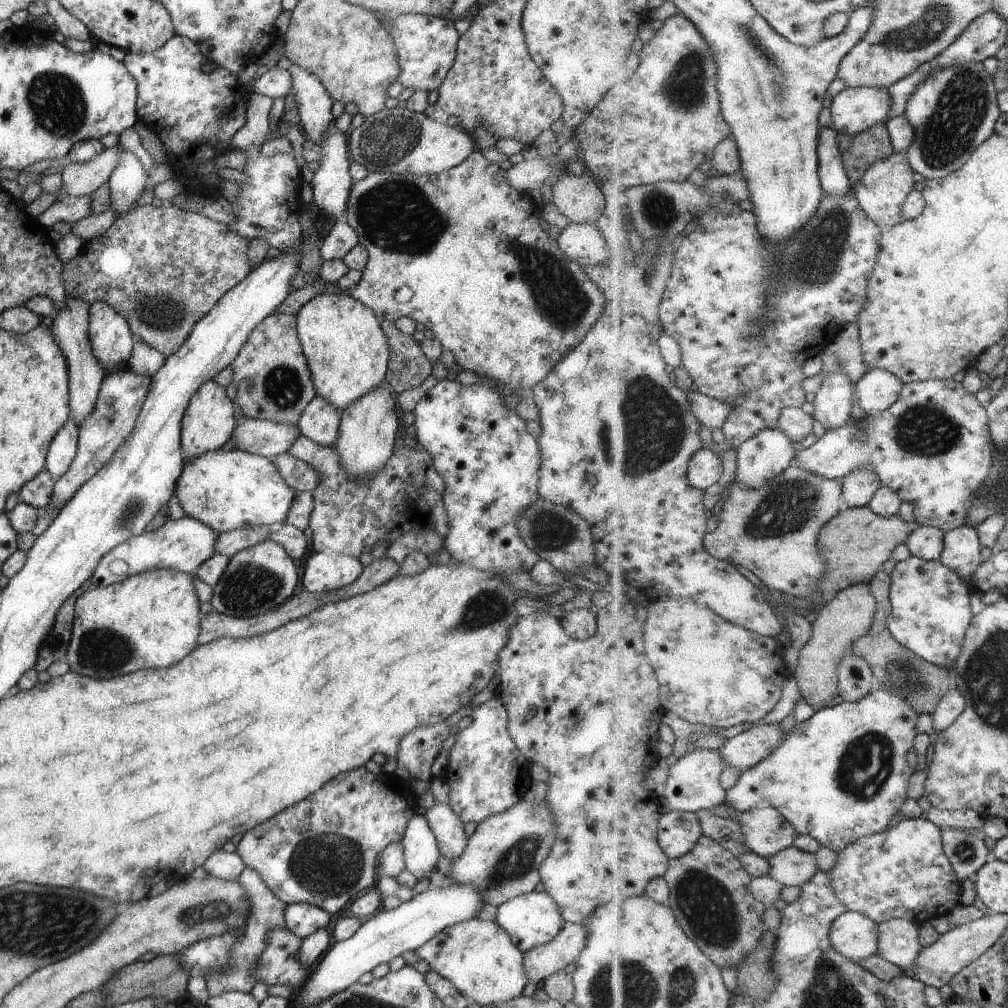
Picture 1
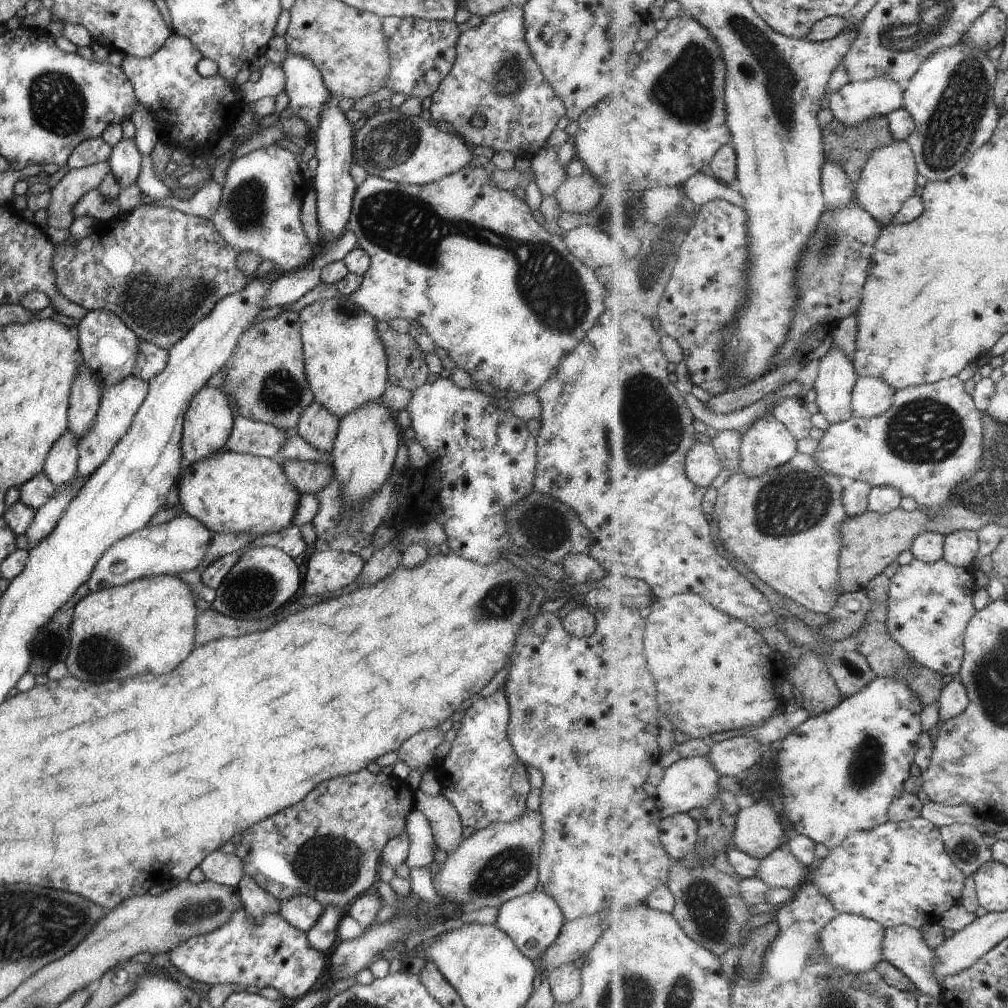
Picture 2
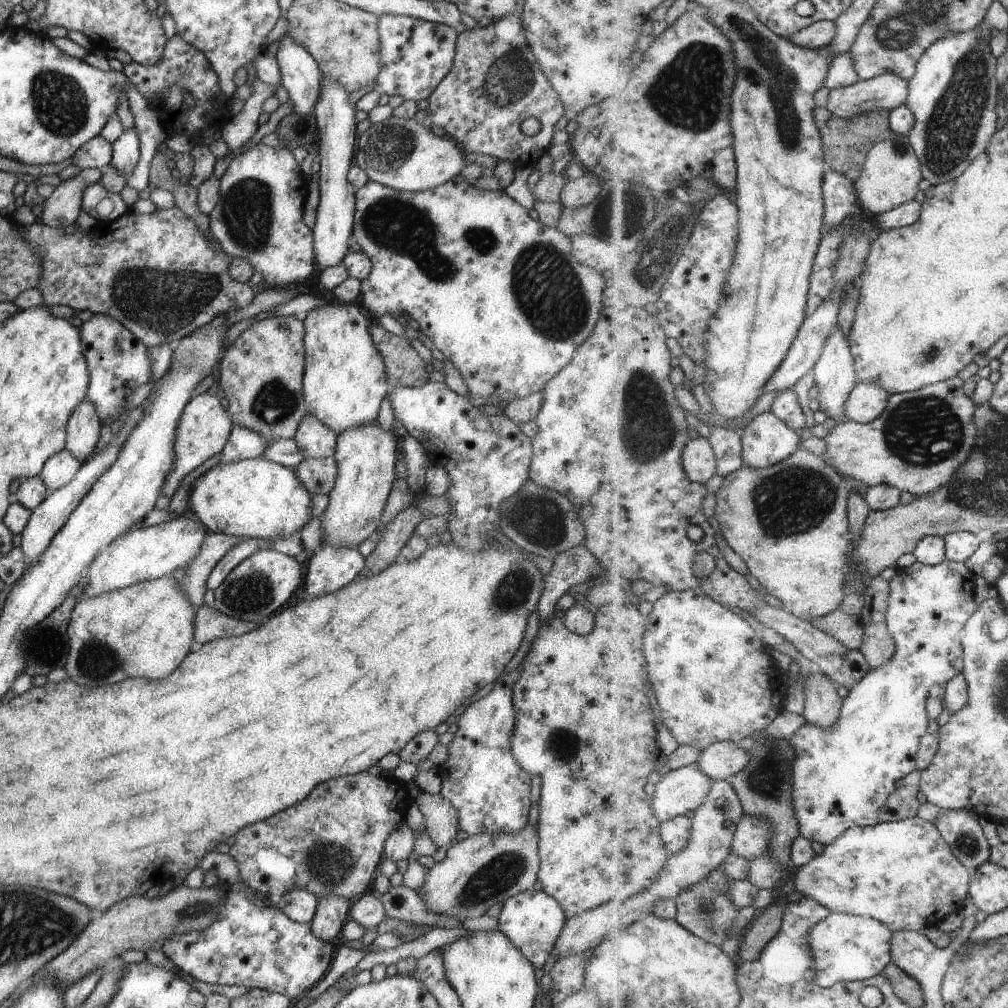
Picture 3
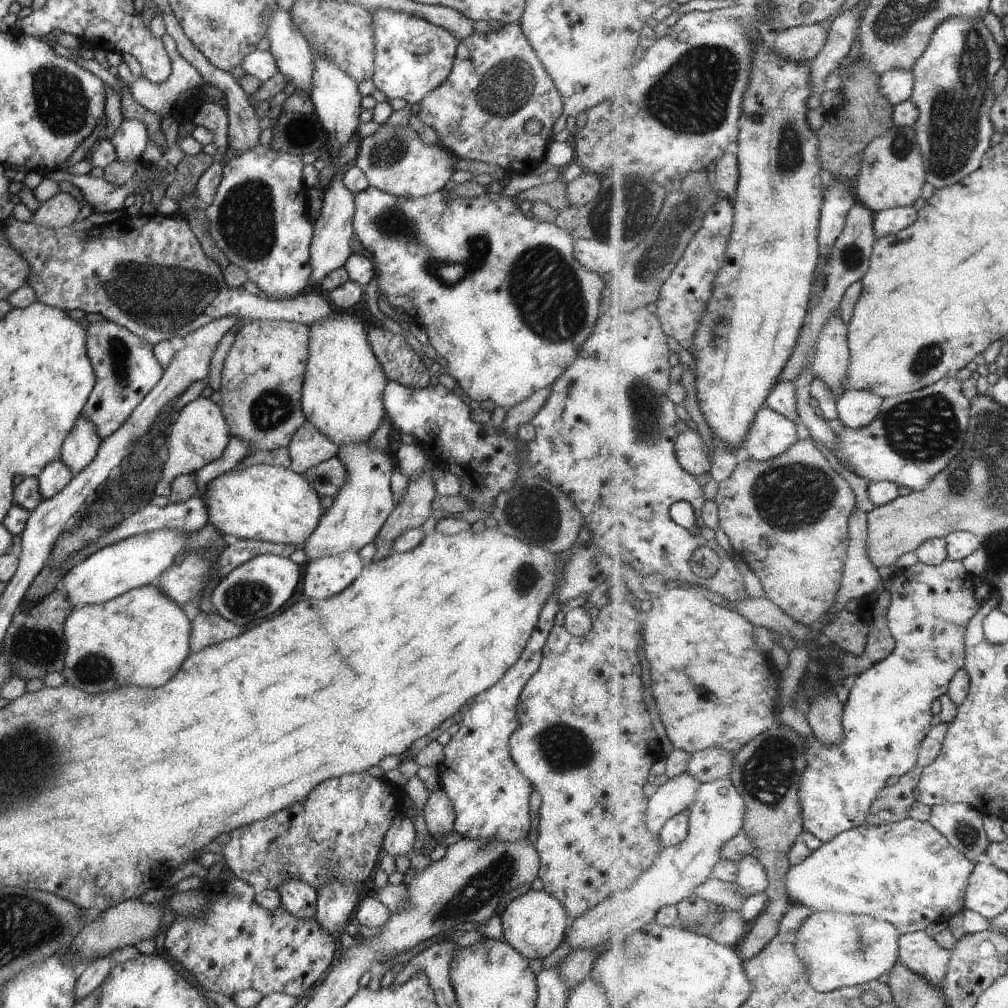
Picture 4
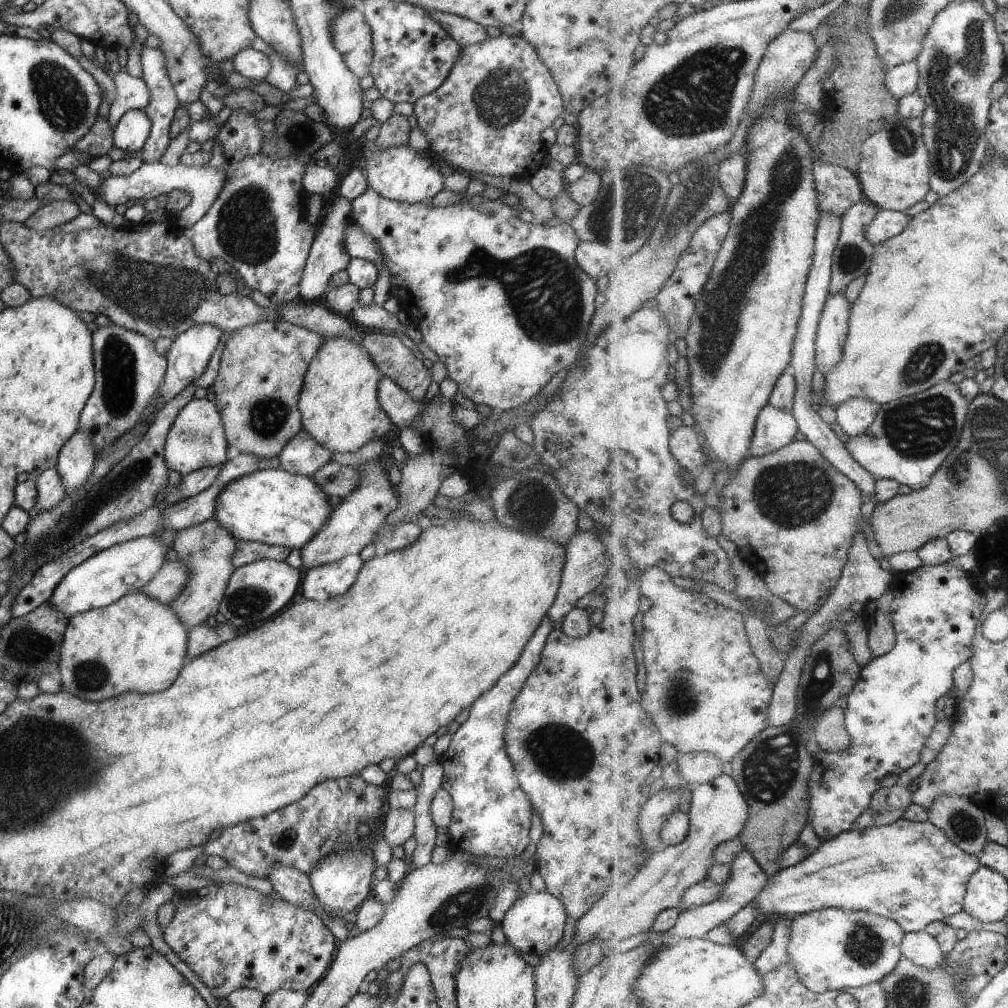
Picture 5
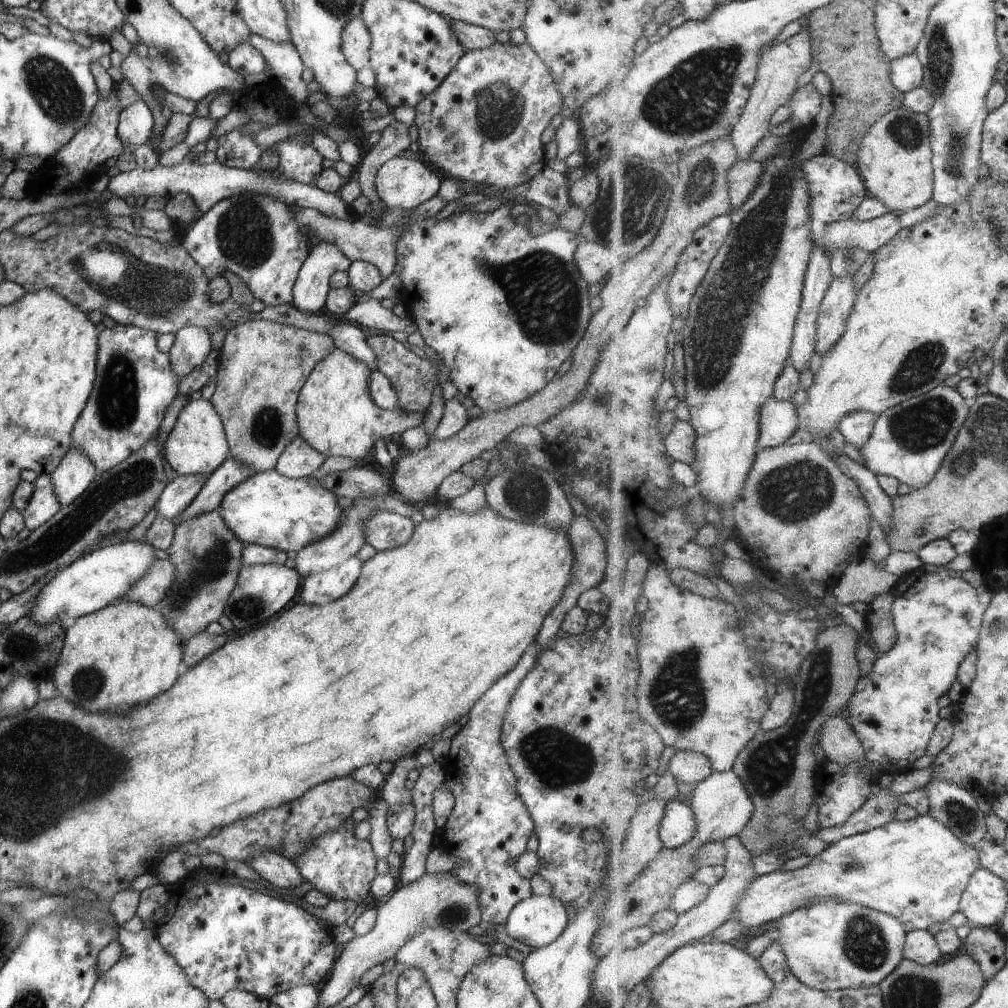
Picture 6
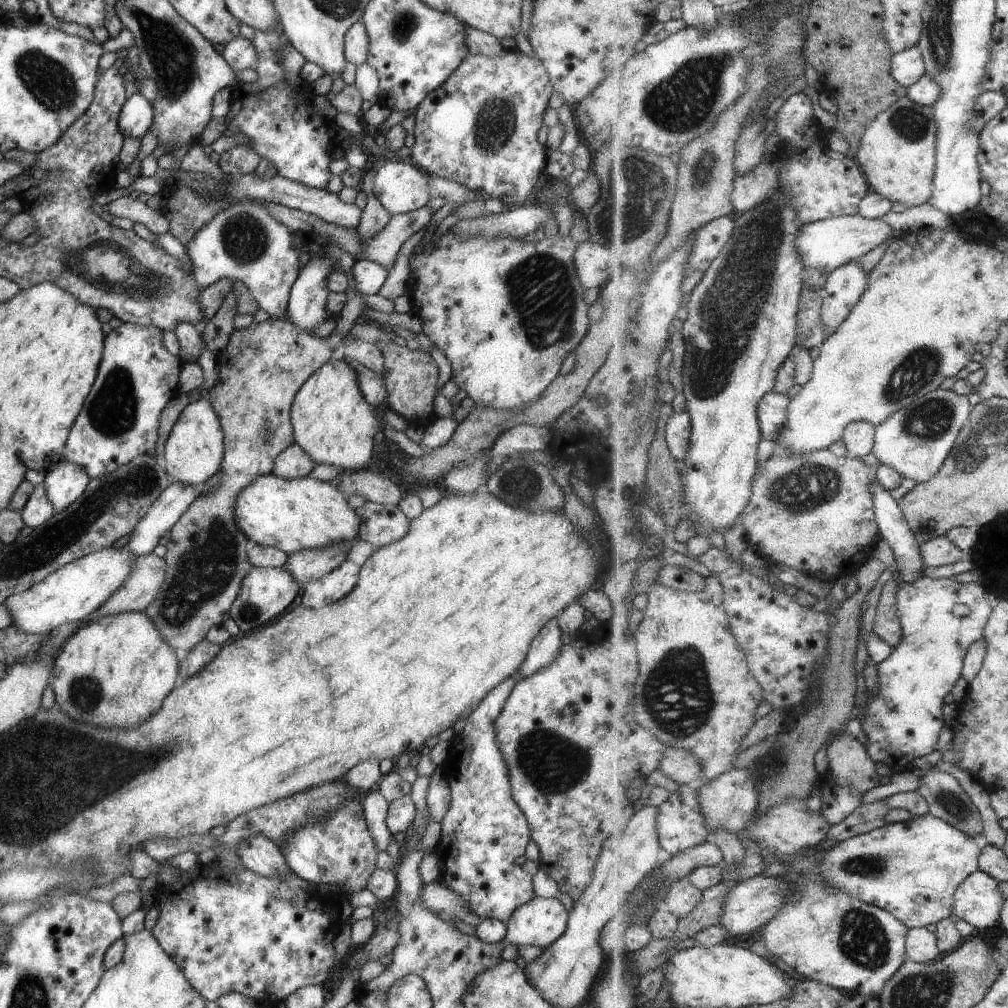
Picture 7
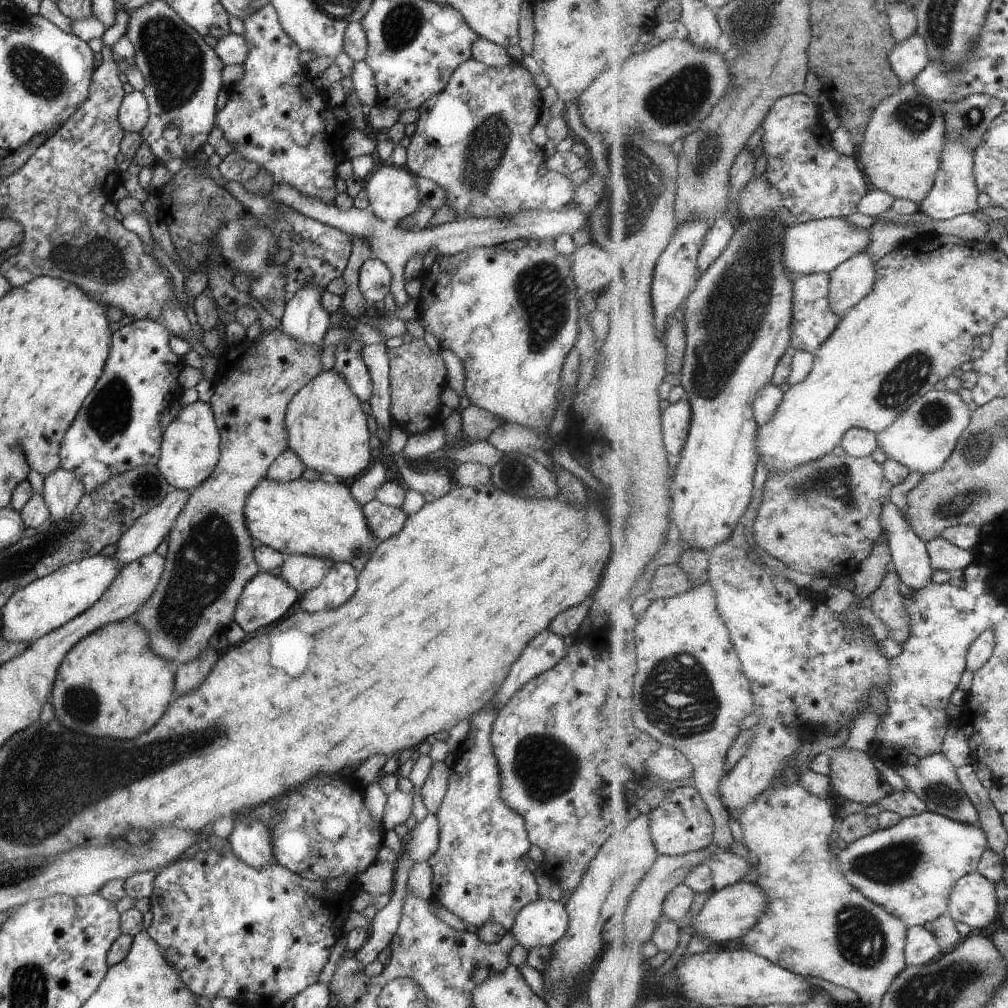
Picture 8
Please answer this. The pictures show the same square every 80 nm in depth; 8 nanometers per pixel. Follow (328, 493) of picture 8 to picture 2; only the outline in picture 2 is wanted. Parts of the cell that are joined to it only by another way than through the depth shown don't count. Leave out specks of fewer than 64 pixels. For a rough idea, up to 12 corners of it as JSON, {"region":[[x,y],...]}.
{"region":[[222,452],[182,467],[180,510],[212,533],[291,525],[279,461]]}

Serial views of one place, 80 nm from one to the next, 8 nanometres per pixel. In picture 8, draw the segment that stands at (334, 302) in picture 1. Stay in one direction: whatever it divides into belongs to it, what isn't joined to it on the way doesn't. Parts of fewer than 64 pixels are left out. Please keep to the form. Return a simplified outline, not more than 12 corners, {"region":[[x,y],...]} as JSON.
{"region":[[319,371],[284,414],[288,448],[320,473],[371,464],[367,415]]}

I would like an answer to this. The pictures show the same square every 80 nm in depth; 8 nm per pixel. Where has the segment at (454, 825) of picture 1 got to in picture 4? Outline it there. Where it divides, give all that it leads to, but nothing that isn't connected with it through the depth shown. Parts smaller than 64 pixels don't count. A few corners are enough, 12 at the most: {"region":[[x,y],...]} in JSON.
{"region":[[439,788],[423,805],[423,818],[435,844],[452,830],[455,811]]}

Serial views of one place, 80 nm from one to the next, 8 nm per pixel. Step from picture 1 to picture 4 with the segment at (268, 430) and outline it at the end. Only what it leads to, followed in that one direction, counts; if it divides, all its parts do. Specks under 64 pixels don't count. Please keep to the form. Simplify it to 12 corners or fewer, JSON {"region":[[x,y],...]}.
{"region":[[230,436],[215,460],[195,471],[197,492],[218,474],[237,466],[251,448]]}

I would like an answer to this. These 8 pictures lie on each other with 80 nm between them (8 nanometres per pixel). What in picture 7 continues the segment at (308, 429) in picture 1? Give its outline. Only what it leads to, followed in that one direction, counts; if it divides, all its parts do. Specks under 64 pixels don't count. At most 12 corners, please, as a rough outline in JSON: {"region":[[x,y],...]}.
{"region":[[293,442],[274,458],[271,474],[307,477],[311,457]]}

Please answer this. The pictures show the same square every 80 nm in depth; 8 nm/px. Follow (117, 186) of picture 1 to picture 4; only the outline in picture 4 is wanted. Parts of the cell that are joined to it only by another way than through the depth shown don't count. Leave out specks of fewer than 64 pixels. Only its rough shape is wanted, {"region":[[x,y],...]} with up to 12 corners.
{"region":[[123,119],[110,141],[115,161],[141,160],[143,123]]}

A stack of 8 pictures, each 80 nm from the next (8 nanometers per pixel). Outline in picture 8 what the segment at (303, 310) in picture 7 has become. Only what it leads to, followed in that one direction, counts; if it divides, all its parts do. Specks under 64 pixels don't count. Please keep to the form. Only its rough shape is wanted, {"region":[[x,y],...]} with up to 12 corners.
{"region":[[309,283],[287,298],[281,330],[321,345],[329,314]]}

